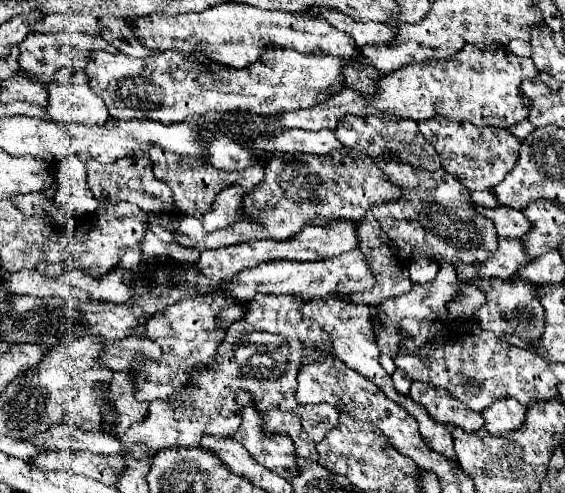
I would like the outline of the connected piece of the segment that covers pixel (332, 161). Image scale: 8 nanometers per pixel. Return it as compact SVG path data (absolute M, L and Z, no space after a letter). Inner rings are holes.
M383 112L363 118L345 116L339 122L335 134L343 146L351 148L349 156L343 156L339 152L333 152L329 156L275 152L267 162L263 182L255 186L243 202L243 208L253 218L253 222L243 220L231 228L225 228L223 232L205 232L199 220L183 216L179 228L173 232L173 242L203 252L233 246L245 240L289 240L299 234L303 226L323 226L331 224L331 220L363 220L363 212L371 210L371 206L395 200L399 196L399 188L393 186L383 172L379 172L379 166L375 162L375 158L385 148L411 166L425 170L441 168L435 148L427 144L415 120L395 120L385 116L387 114Z

